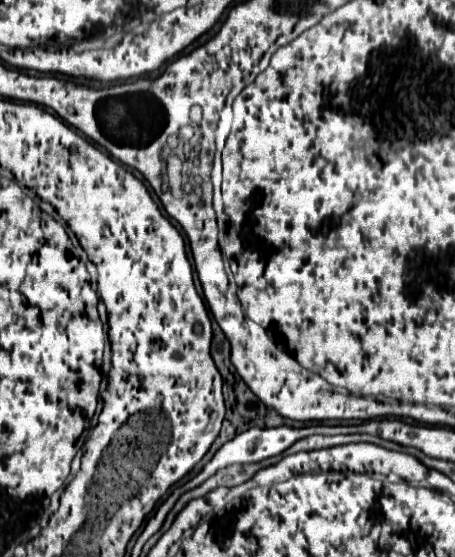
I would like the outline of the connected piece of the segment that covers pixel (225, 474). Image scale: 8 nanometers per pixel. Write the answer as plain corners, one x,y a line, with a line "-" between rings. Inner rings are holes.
270,458
270,460
264,460
264,462
256,462
256,464
232,464
232,466
226,466
222,470
218,470
212,478
208,478
206,482
202,482
198,488
190,490
188,494
184,494
180,498
180,502
188,502
192,498
198,498
198,496
204,496
208,494
210,490
218,488
218,486
238,486
238,484
244,484
248,482
258,470
274,464
276,458

